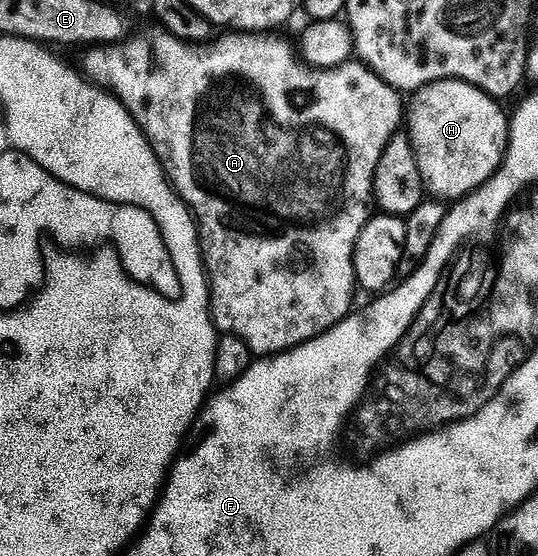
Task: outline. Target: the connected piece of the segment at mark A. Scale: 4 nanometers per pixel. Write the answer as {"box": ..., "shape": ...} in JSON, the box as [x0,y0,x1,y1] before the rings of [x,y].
{"box":[83,32,403,356],"shape":[[[229,32],[226,38],[218,37],[212,44],[203,46],[190,46],[178,40],[178,38],[166,37],[165,42],[157,42],[152,46],[149,42],[132,42],[125,45],[99,45],[90,49],[89,54],[85,58],[85,66],[83,70],[92,81],[96,82],[102,89],[110,91],[113,95],[124,104],[131,112],[131,116],[139,124],[139,128],[148,136],[149,142],[153,145],[153,150],[161,159],[161,166],[165,169],[165,175],[169,181],[173,183],[173,188],[186,206],[193,212],[194,219],[197,223],[197,233],[201,243],[201,257],[205,264],[205,272],[209,279],[211,287],[211,317],[213,325],[217,327],[221,334],[234,334],[239,336],[239,340],[243,340],[243,344],[247,344],[247,348],[251,348],[251,352],[255,356],[276,356],[284,354],[287,350],[294,350],[297,346],[302,346],[304,342],[309,342],[312,338],[318,338],[320,334],[325,334],[332,326],[338,326],[344,318],[350,317],[353,306],[353,290],[355,291],[355,283],[357,277],[353,271],[353,253],[355,252],[355,244],[359,240],[359,232],[363,232],[363,228],[369,222],[371,217],[371,203],[374,201],[373,196],[373,177],[375,176],[375,168],[379,164],[379,156],[383,156],[383,148],[387,148],[387,144],[393,139],[393,135],[398,133],[400,124],[403,122],[403,102],[401,106],[402,95],[395,88],[391,88],[384,80],[377,75],[374,70],[370,70],[368,66],[357,60],[350,60],[344,66],[336,66],[333,70],[309,70],[307,71],[297,61],[295,50],[288,46],[283,39],[273,39],[265,32]]]}

